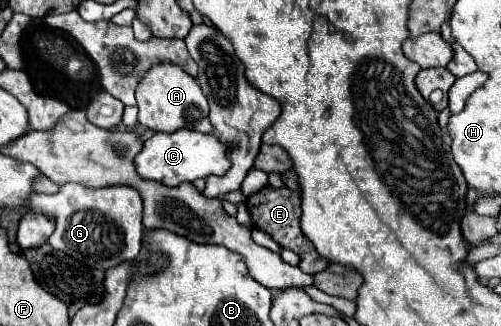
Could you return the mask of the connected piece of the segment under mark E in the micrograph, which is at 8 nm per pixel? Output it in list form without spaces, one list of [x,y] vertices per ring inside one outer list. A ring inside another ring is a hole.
[[[270,186],[262,188],[256,196],[250,196],[246,200],[246,206],[250,210],[252,222],[256,228],[264,230],[274,242],[278,242],[282,248],[288,248],[300,256],[300,270],[306,274],[316,274],[328,266],[328,262],[316,252],[312,242],[302,234],[300,230],[300,194],[292,192],[288,188],[274,190]]]

